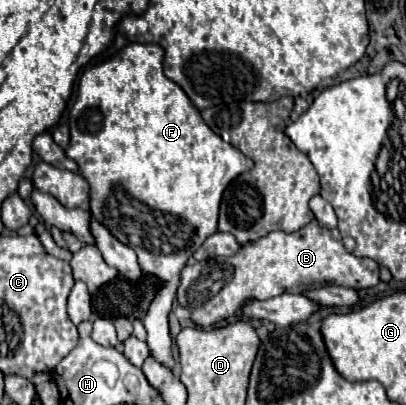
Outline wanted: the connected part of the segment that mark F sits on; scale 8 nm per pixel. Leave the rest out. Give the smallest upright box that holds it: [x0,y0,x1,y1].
[67,44,253,370]

